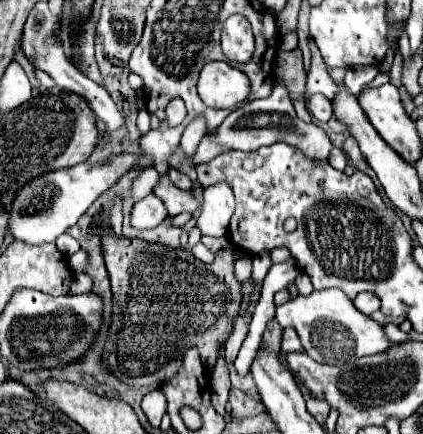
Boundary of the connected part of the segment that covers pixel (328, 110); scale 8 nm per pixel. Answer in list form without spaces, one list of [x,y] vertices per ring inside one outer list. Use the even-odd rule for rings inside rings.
[[[315,94],[315,96],[309,100],[309,110],[311,110],[311,114],[313,114],[319,122],[329,122],[329,118],[333,116],[331,102],[329,102],[323,94]]]

